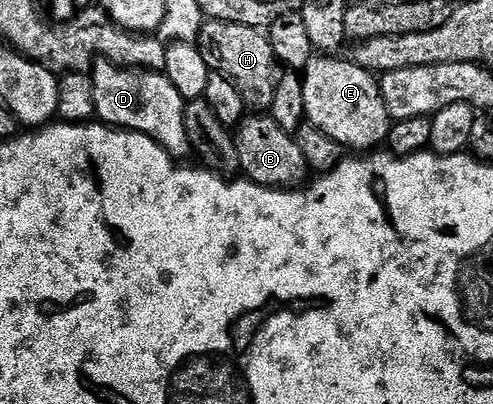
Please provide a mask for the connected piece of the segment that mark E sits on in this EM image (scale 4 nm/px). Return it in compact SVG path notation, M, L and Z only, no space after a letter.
M314 54L303 71L303 104L306 121L323 130L327 138L335 138L335 142L339 142L342 149L356 150L361 154L380 149L388 141L389 129L395 122L389 117L387 102L383 102L378 77L363 66L353 63L352 59L337 59L341 58L334 58L329 54Z

